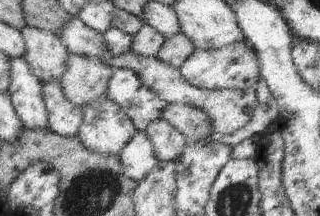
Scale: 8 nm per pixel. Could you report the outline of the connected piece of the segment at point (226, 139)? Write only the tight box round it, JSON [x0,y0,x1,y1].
[206,78,278,147]

